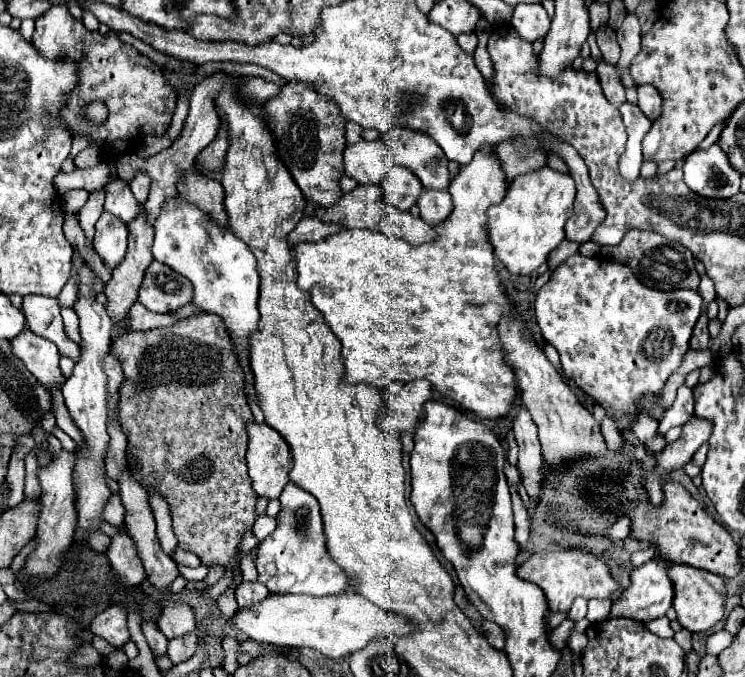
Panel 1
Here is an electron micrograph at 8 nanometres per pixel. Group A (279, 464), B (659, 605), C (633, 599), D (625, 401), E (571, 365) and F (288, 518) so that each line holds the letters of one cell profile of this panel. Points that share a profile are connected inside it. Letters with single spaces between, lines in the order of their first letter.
A
B C
D E
F

